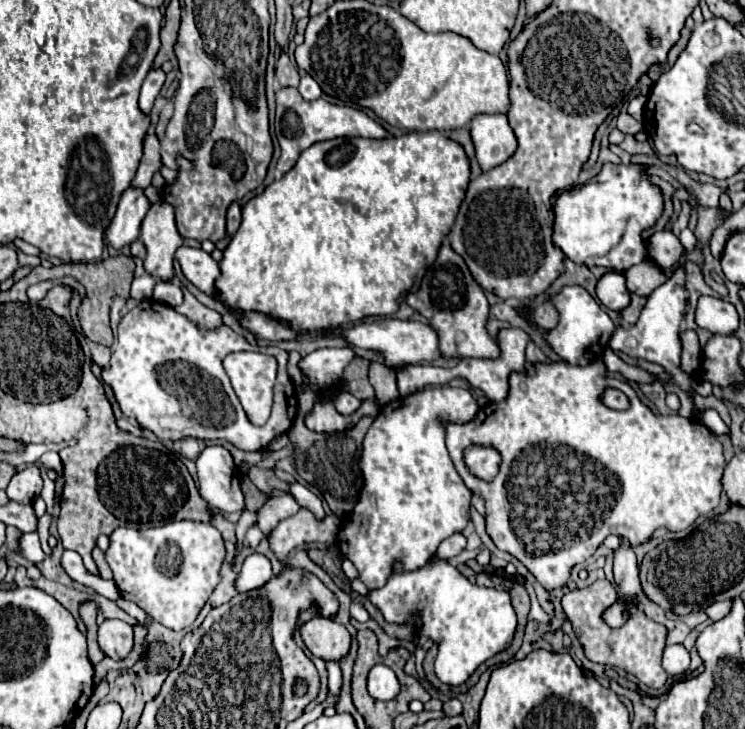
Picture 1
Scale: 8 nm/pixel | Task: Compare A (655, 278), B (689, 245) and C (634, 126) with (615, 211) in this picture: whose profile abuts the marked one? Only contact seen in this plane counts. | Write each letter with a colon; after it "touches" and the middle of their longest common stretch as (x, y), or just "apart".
A: touches (636, 264)
B: apart
C: apart

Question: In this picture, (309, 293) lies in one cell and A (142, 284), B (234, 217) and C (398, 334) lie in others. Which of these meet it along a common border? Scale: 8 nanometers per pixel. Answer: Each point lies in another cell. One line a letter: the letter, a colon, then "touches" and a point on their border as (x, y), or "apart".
A: apart
B: touches (240, 222)
C: touches (381, 317)

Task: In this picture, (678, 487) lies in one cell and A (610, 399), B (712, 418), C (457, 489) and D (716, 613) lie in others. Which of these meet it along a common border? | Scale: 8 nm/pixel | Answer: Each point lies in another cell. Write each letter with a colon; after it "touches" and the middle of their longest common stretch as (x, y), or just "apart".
A: touches (620, 391)
B: touches (705, 426)
C: touches (448, 450)
D: apart

